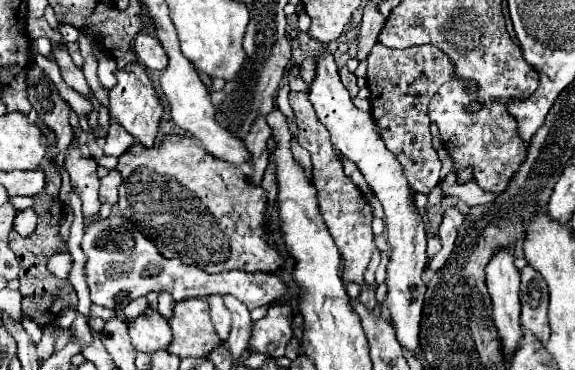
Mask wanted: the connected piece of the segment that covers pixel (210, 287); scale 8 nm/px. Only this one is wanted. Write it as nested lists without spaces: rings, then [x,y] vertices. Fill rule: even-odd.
[[[118,214],[92,222],[92,226],[84,230],[82,250],[88,258],[86,276],[92,302],[114,310],[120,316],[124,316],[124,306],[128,302],[148,292],[166,290],[172,294],[174,300],[206,298],[210,294],[232,294],[238,300],[242,300],[248,306],[248,310],[268,306],[286,292],[284,282],[268,272],[230,270],[220,274],[206,274],[196,266],[182,264],[180,260],[168,260],[158,252],[158,248],[150,240],[146,240],[138,230],[132,228],[132,224],[126,218]]]

